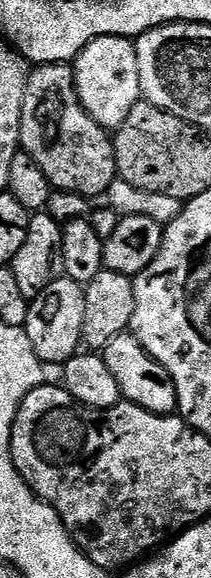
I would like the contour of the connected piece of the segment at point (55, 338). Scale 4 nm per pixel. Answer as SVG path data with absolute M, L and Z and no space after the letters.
M68 278L57 279L44 289L35 299L30 300L25 333L28 341L32 341L32 349L36 357L44 365L61 365L72 356L79 354L83 346L82 329L84 327L84 301L86 293L83 284Z

